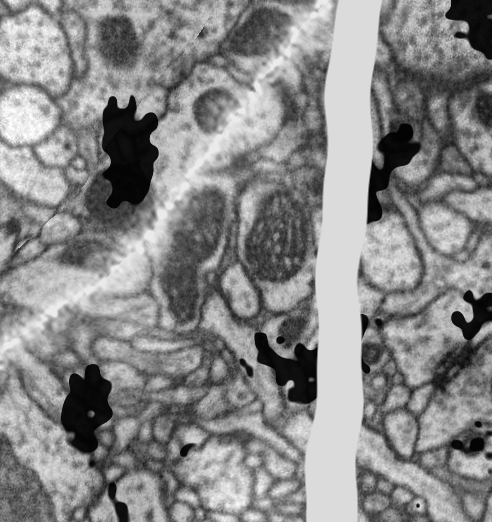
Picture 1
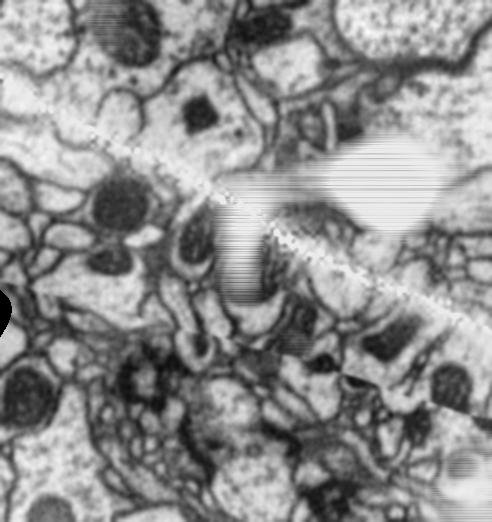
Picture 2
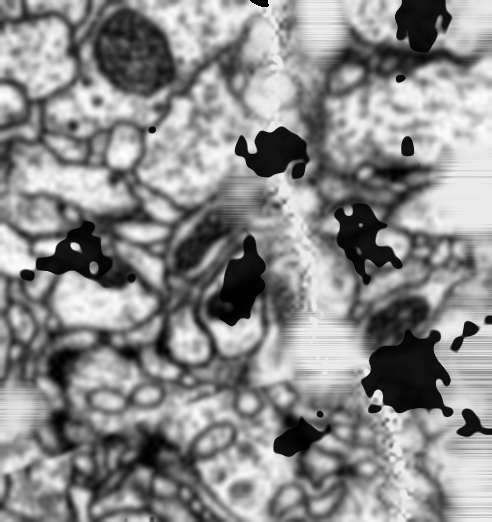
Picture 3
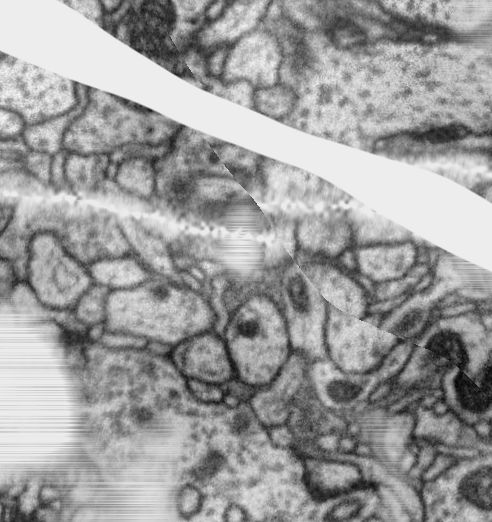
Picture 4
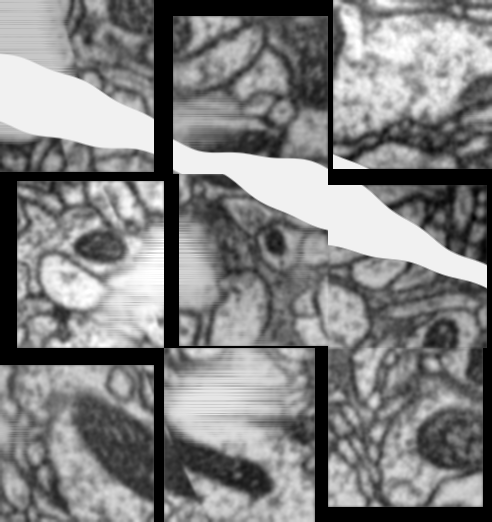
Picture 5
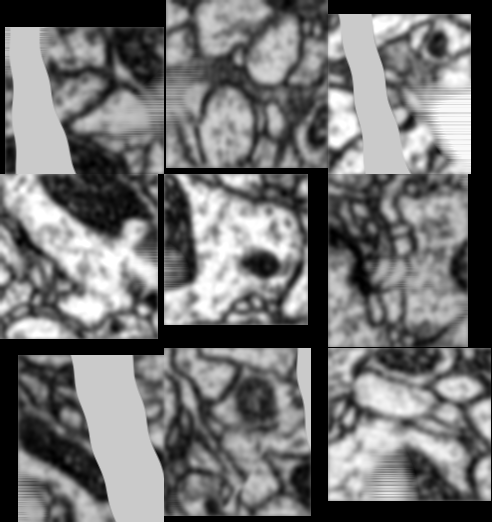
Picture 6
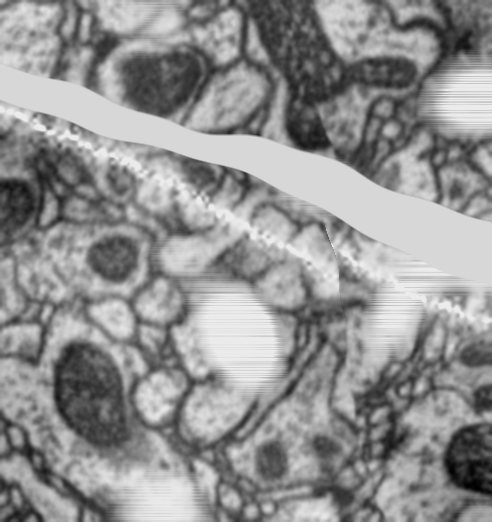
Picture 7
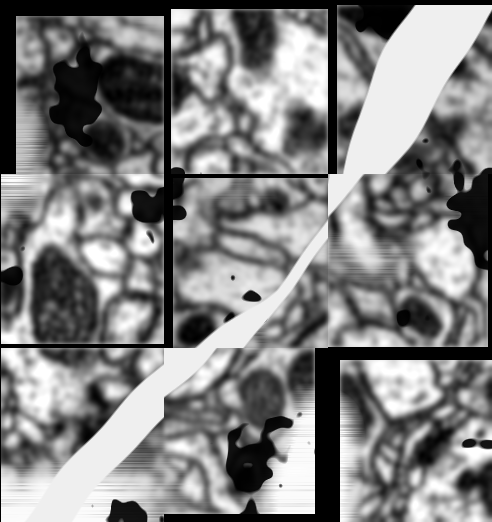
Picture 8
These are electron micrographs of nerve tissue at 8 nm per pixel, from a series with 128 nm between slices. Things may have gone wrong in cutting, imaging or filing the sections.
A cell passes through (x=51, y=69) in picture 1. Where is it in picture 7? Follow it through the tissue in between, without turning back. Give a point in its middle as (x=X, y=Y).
(x=17, y=49)

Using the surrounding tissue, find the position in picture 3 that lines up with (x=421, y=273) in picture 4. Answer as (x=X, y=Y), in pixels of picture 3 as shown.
(x=415, y=262)

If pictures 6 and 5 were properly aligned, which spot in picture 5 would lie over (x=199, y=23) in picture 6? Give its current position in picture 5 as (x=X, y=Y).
(x=317, y=234)

